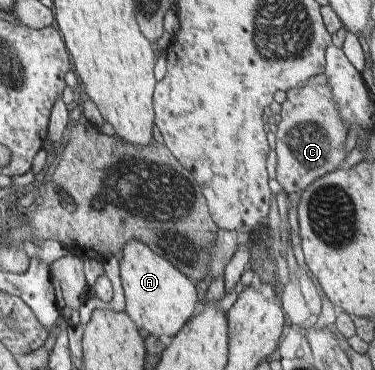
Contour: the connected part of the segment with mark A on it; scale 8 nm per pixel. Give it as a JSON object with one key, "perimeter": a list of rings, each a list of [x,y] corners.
{"perimeter":[[[130,240],[124,245],[119,262],[128,316],[139,328],[153,336],[174,337],[199,307],[195,282],[140,240]]]}

